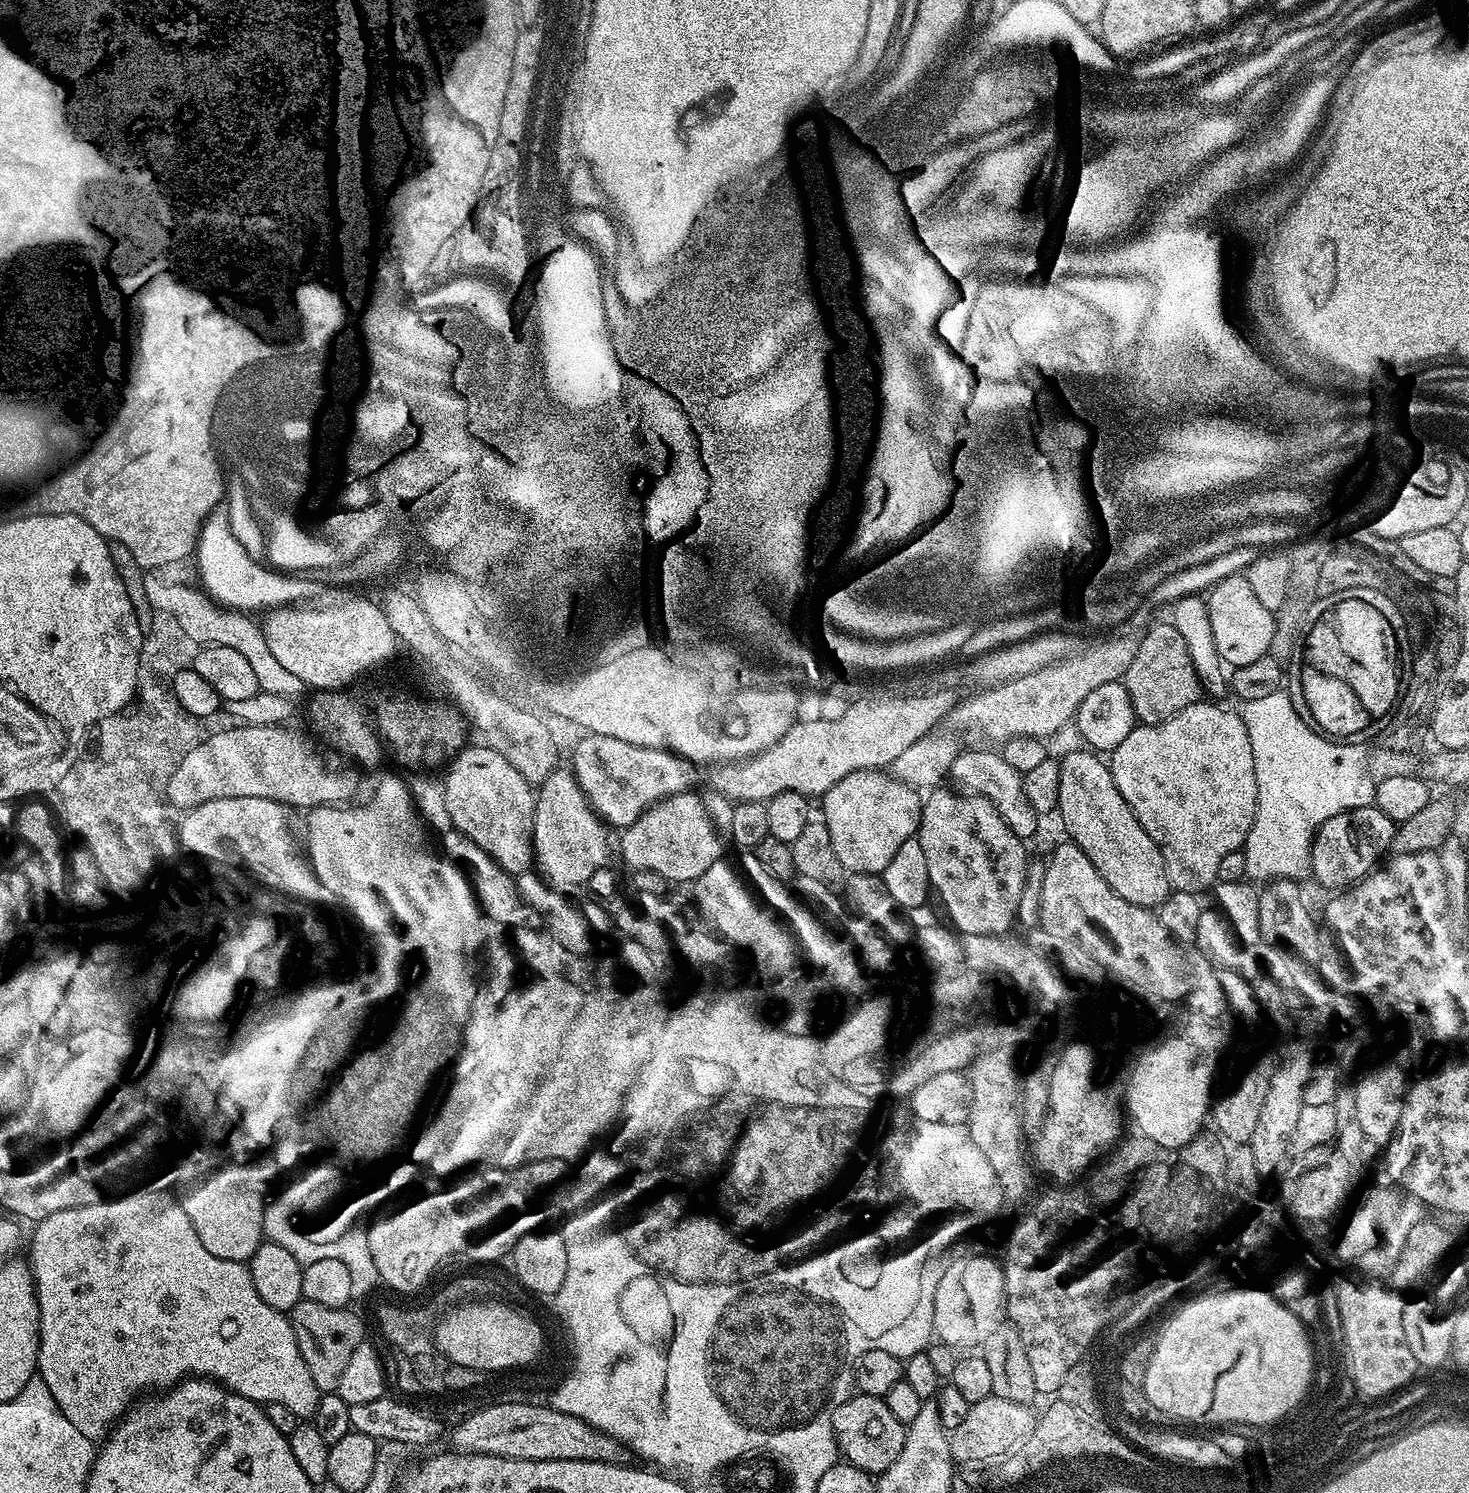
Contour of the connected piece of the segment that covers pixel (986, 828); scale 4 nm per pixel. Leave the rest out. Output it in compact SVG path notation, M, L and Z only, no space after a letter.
M948 786L929 791L922 800L918 839L930 869L931 895L940 903L941 910L948 915L947 923L955 931L997 937L1011 924L1017 923L1016 911L1028 880L1030 855L1024 849L1027 848L1025 841L1020 840L1010 826L1006 826L1002 814L998 814L989 800L969 796Z

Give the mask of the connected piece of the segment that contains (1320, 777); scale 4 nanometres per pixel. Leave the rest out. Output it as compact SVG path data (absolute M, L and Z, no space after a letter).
M1281 690L1263 698L1245 700L1242 704L1244 729L1250 738L1252 757L1254 758L1254 778L1258 782L1258 802L1254 810L1254 826L1250 826L1250 834L1246 838L1242 849L1244 857L1246 858L1246 877L1252 882L1257 882L1256 880L1260 880L1259 882L1267 882L1270 880L1299 881L1301 879L1300 876L1307 877L1310 872L1310 850L1312 849L1312 840L1316 836L1316 831L1318 831L1326 821L1330 818L1334 818L1338 814L1369 807L1369 805L1373 803L1376 794L1377 779L1372 775L1372 770L1368 766L1369 749L1362 744L1349 744L1321 734L1303 715L1300 717L1299 714L1296 713L1296 704L1287 696L1286 692L1287 691Z

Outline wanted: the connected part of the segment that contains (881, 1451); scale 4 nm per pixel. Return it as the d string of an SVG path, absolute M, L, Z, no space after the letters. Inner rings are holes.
M864 1393L853 1395L834 1412L832 1425L836 1434L837 1447L845 1461L869 1474L885 1472L894 1464L905 1446L907 1425L895 1418L883 1397Z

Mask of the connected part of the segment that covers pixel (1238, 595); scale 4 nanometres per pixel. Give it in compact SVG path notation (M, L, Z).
M1237 574L1220 580L1215 588L1207 593L1206 599L1211 614L1211 629L1214 630L1214 646L1218 646L1218 654L1225 665L1241 668L1249 662L1269 655L1271 643L1275 637L1276 617L1258 600L1254 590L1250 588L1247 575Z

